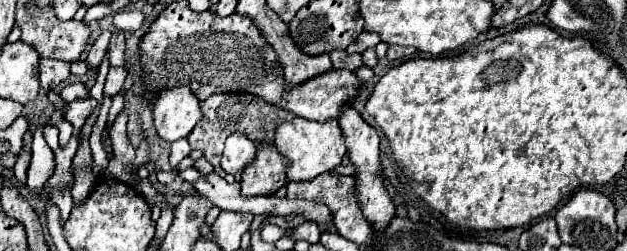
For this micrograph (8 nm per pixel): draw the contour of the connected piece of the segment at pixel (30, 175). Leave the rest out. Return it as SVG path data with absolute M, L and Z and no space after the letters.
M37 128L33 132L33 158L27 170L27 186L31 190L39 190L53 176L53 170L55 170L53 152L43 138L43 130Z

